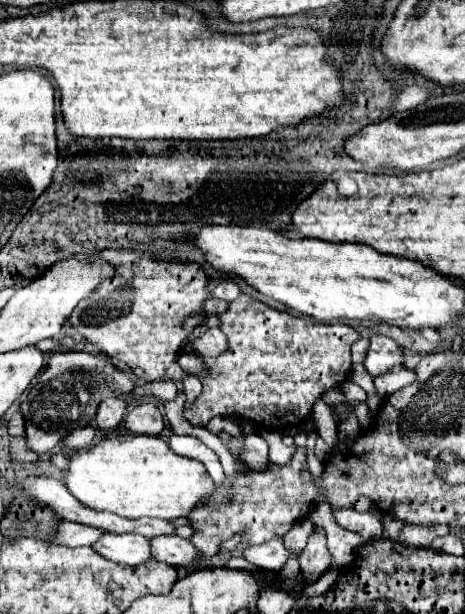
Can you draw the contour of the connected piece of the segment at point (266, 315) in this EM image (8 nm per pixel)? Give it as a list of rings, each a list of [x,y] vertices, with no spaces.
[[[241,293],[229,305],[229,309],[219,315],[219,319],[221,331],[229,339],[229,351],[217,359],[201,357],[201,361],[209,367],[211,375],[207,379],[201,379],[203,391],[193,403],[193,407],[185,411],[187,421],[191,421],[193,425],[205,425],[209,419],[227,413],[255,423],[271,423],[275,427],[279,427],[283,421],[287,427],[297,425],[307,419],[313,403],[327,389],[343,383],[343,379],[347,379],[351,371],[351,345],[359,339],[359,333],[349,325],[319,325],[313,319],[295,319],[289,313],[277,311],[245,293]]]

